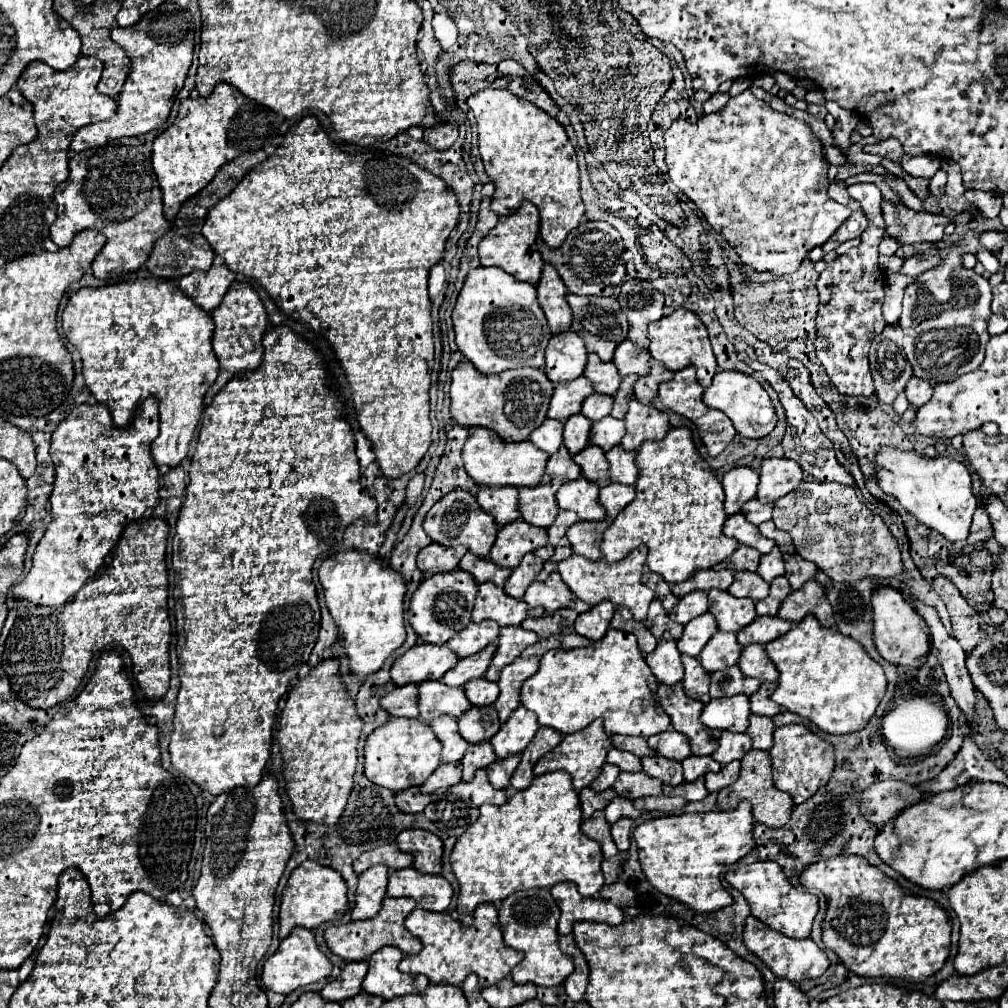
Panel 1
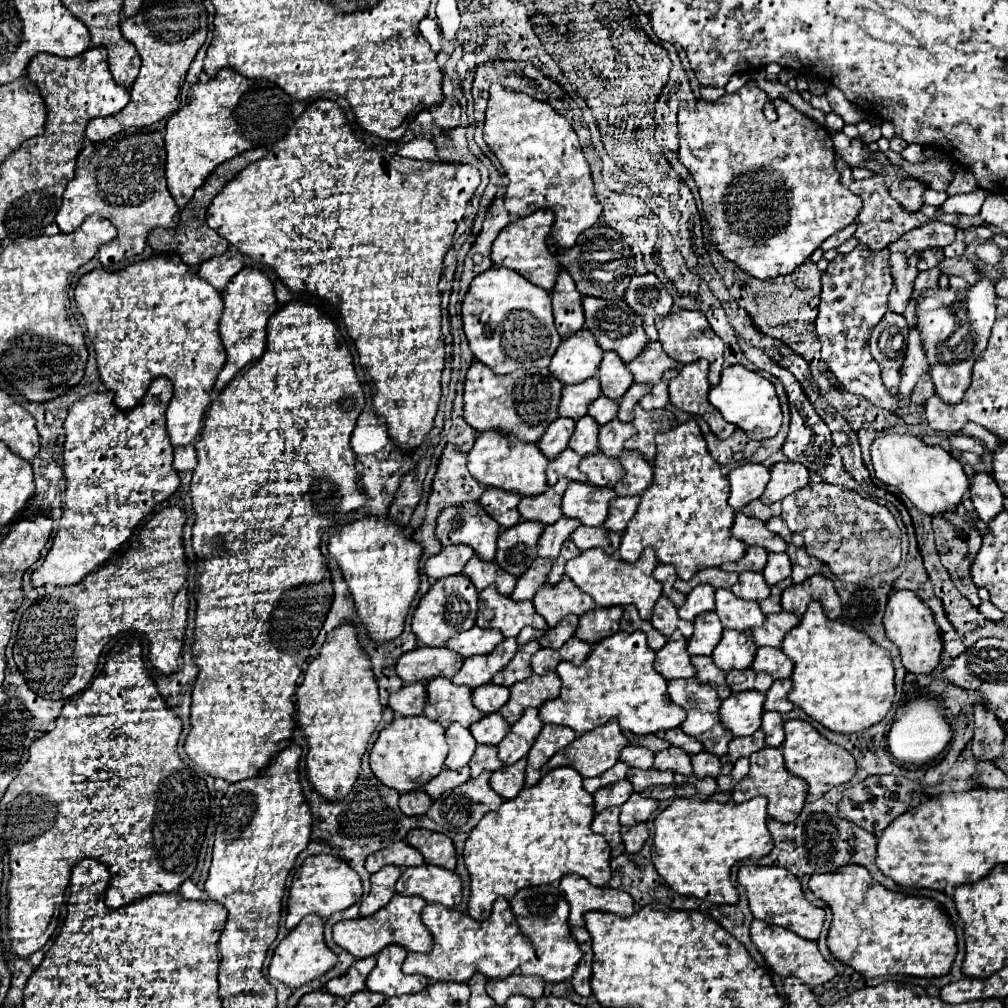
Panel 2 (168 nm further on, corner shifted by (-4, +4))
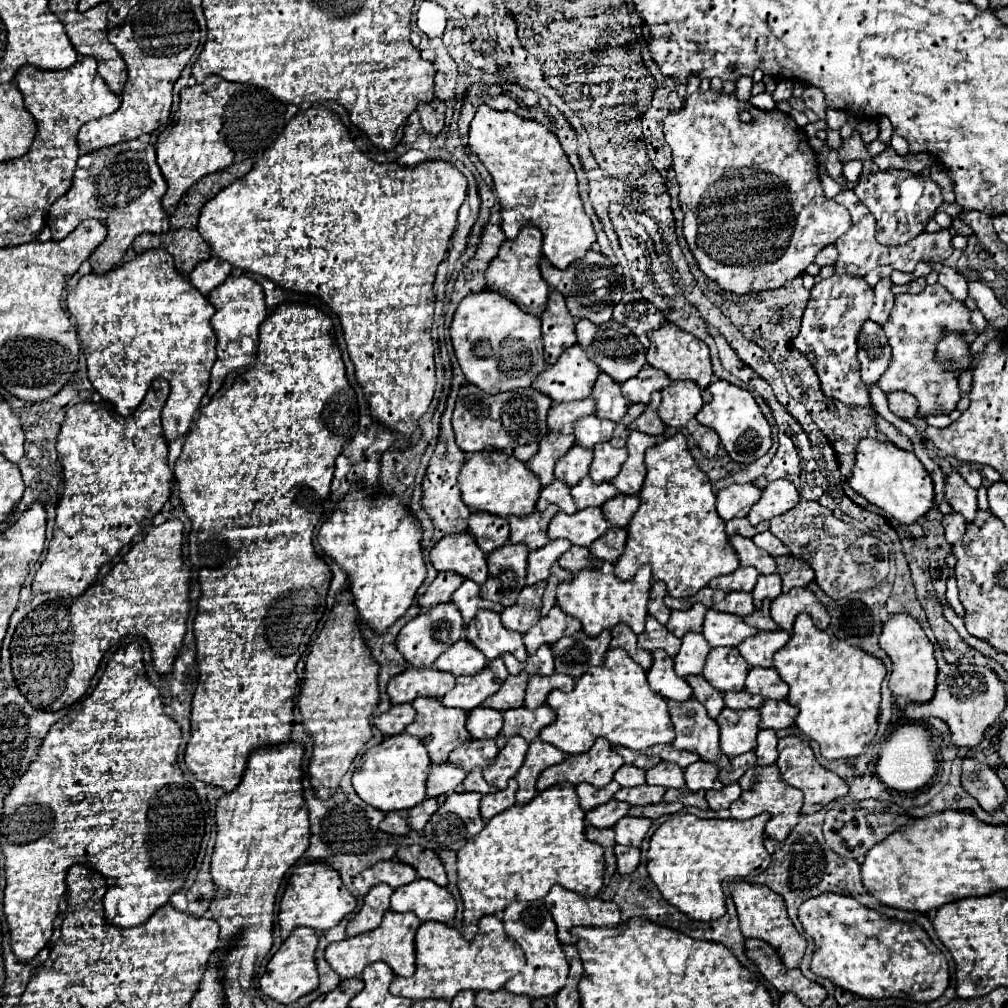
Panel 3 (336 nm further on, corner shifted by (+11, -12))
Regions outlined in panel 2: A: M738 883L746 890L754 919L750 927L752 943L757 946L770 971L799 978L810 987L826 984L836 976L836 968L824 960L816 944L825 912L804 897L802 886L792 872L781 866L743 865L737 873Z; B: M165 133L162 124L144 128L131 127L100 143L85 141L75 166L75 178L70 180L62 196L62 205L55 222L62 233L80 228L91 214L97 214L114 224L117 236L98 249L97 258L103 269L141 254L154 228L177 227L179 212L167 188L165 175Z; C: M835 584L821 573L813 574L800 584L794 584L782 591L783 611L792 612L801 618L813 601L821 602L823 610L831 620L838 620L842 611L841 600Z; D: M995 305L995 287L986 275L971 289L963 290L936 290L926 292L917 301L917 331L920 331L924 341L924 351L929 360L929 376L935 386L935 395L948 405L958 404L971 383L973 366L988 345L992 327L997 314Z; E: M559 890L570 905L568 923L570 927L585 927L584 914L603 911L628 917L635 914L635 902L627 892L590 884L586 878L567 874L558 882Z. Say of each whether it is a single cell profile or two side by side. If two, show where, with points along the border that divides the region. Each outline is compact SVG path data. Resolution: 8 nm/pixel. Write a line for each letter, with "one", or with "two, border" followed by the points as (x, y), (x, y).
A: two, border (755, 919), (762, 919), (767, 923), (785, 927), (801, 937), (815, 941)
B: one
C: one
D: one
E: one

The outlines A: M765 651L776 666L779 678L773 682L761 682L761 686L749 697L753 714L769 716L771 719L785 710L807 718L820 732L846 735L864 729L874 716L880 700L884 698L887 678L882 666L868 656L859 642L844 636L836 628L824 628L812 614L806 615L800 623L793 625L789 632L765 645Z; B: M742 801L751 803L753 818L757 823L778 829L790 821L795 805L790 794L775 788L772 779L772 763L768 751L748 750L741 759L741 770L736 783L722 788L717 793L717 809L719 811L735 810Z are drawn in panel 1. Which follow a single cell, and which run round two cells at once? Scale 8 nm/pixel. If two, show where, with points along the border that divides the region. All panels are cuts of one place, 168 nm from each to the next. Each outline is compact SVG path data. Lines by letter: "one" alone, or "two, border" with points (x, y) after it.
A: two, border (777, 681), (777, 685), (769, 697), (782, 709)
B: one

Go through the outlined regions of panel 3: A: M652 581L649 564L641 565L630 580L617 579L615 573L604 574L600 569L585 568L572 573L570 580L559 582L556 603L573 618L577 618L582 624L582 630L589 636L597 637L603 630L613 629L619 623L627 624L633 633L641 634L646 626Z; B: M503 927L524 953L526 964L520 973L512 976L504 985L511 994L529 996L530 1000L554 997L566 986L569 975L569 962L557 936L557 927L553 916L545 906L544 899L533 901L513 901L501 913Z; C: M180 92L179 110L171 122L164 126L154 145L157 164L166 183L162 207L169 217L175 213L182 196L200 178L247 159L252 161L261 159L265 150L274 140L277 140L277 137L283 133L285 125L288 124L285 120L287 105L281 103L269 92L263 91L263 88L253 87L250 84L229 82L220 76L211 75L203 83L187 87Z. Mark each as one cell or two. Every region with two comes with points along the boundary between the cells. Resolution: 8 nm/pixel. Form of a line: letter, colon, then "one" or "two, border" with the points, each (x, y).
A: one
B: one
C: one

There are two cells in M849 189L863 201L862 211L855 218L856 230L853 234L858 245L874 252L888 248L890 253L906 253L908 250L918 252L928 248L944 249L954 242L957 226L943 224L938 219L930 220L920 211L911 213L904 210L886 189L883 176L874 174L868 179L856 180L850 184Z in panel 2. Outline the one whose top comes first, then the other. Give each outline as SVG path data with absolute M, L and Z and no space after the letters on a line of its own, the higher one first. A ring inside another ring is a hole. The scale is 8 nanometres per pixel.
M874 174L868 179L856 180L850 184L849 189L853 194L860 196L863 201L863 208L855 218L855 232L853 237L858 240L858 245L865 246L868 250L879 252L888 248L890 244L900 239L905 232L912 231L913 228L920 228L921 225L931 221L928 216L918 211L908 212L900 207L900 204L893 200L892 195L886 189L883 176Z
M932 219L920 228L913 228L905 232L900 239L888 246L890 253L906 253L908 250L923 251L928 248L942 248L949 246L956 237L957 226L943 224L938 219Z

